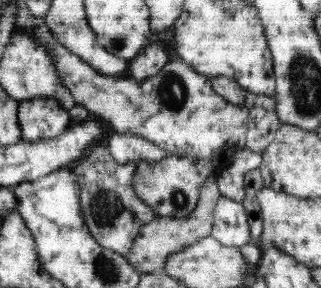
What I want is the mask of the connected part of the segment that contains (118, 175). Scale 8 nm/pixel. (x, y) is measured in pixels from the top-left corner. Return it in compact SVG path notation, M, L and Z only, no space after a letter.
M102 142L89 149L87 154L70 168L79 181L82 216L91 235L103 248L122 256L127 255L140 227L156 215L151 207L138 198L133 189L136 163L117 164L108 147Z

